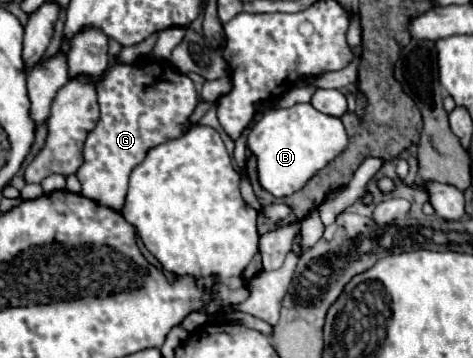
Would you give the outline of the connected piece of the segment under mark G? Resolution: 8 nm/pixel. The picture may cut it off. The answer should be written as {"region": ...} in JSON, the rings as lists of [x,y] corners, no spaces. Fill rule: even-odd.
{"region":[[[109,39],[109,69],[97,85],[99,121],[85,141],[85,163],[77,171],[83,187],[81,195],[105,207],[121,209],[127,193],[129,175],[139,165],[145,153],[173,137],[181,137],[189,125],[189,115],[197,105],[193,81],[177,71],[169,61],[163,63],[121,63],[121,45]],[[155,75],[173,75],[173,81],[157,79]]]}

